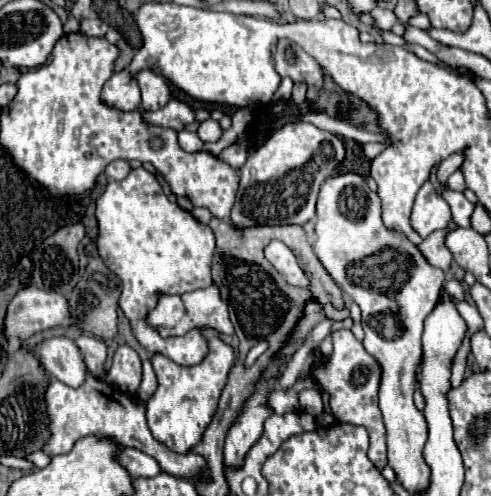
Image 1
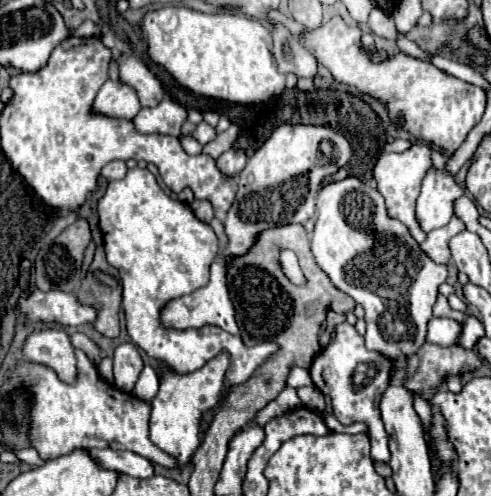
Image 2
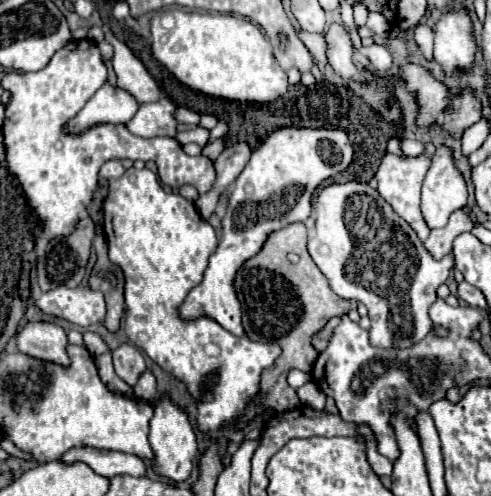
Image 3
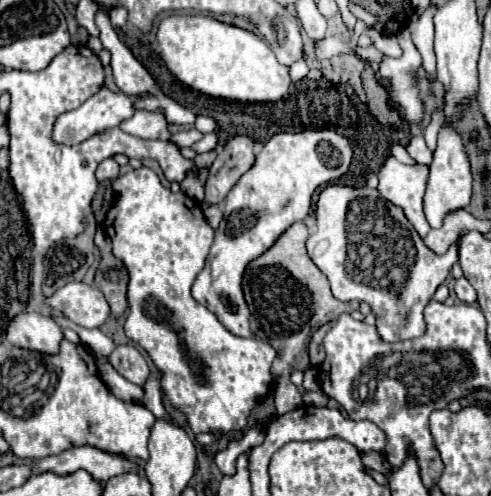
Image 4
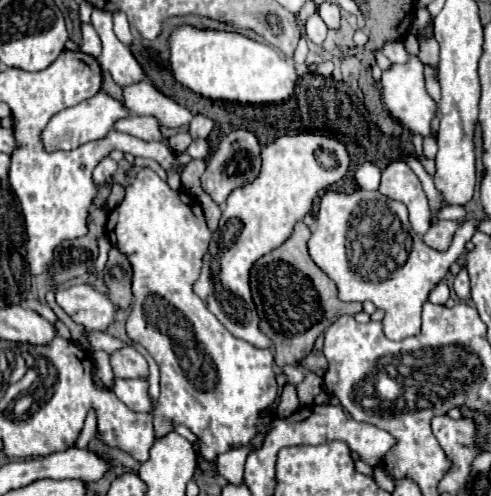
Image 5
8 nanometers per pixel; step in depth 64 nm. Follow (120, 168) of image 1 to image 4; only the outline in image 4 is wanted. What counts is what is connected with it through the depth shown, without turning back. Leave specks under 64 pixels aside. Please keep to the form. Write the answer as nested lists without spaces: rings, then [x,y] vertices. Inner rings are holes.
[[[106,158],[100,162],[98,170],[96,170],[96,178],[102,182],[102,180],[114,180],[118,178],[118,172],[120,172],[120,166],[116,164],[114,158]]]

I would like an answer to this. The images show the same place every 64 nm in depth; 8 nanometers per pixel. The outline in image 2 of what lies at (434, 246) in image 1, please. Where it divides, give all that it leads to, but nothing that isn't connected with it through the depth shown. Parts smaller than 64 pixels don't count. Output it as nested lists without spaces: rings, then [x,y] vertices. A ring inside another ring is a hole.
[[[452,216],[452,220],[442,226],[442,228],[436,228],[432,232],[428,232],[428,238],[420,244],[420,248],[438,264],[448,264],[450,260],[450,248],[448,248],[448,242],[452,236],[456,236],[458,232],[466,230],[466,224],[458,218],[458,216]]]

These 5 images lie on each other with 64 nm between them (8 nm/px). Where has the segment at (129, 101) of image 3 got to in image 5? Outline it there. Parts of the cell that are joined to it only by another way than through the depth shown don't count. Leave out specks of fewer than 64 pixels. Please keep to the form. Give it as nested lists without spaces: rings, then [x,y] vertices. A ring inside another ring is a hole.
[[[98,92],[96,96],[92,96],[90,100],[80,102],[78,106],[66,108],[62,112],[58,112],[56,116],[52,116],[52,120],[48,120],[44,132],[40,134],[40,142],[44,144],[46,152],[54,152],[54,150],[74,150],[86,142],[92,140],[102,140],[114,126],[116,120],[130,116],[130,112],[124,108],[122,102],[114,100],[112,96]]]

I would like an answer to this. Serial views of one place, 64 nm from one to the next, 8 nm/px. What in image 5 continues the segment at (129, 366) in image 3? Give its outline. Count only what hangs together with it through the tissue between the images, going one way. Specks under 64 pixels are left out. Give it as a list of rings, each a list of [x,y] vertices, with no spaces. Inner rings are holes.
[[[122,348],[112,352],[110,364],[116,378],[148,378],[148,362],[134,348]]]

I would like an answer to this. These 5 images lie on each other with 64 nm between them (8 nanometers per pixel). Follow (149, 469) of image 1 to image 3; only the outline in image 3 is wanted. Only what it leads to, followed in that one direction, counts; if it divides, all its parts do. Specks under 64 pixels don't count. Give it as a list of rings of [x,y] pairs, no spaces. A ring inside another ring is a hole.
[[[72,448],[58,458],[62,464],[84,462],[88,464],[98,476],[112,478],[118,474],[130,476],[144,476],[146,468],[144,462],[134,454],[112,452],[112,450],[98,450],[98,448]]]

